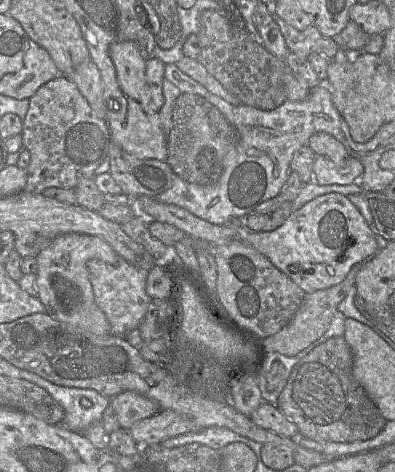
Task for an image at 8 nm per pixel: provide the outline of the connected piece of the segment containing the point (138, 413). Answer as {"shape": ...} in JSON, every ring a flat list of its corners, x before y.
{"shape":[[124,391,112,399,110,405,117,415,120,429,129,430,135,423,154,416,161,409,159,405,134,391]]}

